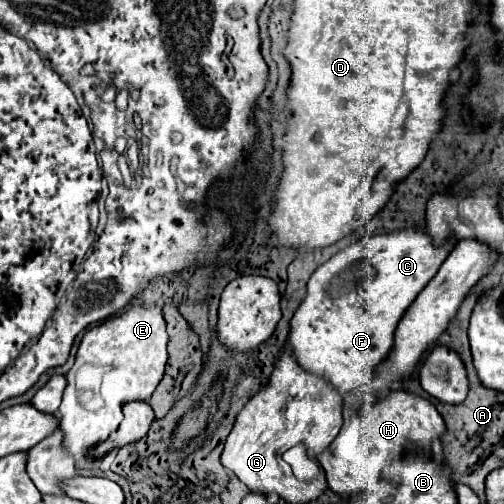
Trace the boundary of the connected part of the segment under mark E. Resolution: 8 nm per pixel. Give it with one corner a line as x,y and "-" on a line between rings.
132,306
118,318
110,318
110,320
90,328
84,334
84,338
78,346
76,364
66,374
68,386
64,390
64,400
58,410
58,416
62,416
60,430
64,436
62,448
66,450
66,454
86,456
94,446
108,440
110,432
118,428
118,424
122,422
122,406
126,402
148,400
152,396
154,388
158,386
158,382
164,374
164,366
168,360
166,342
168,342
166,322
164,322
160,308
146,308
146,306

